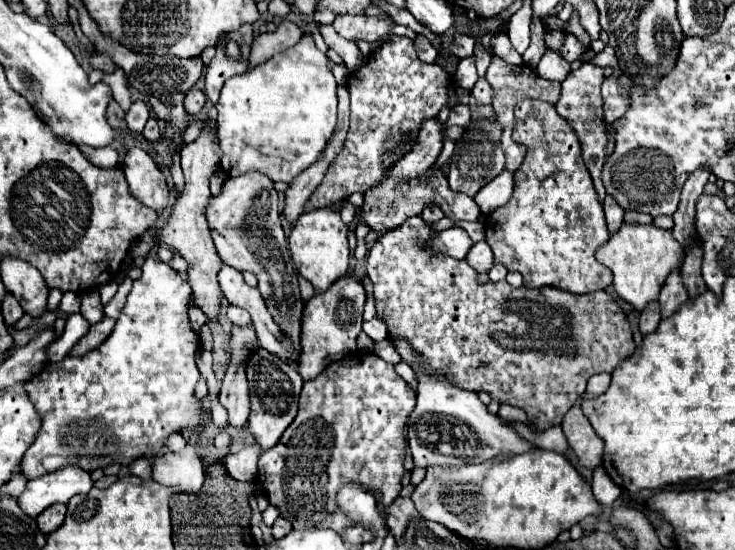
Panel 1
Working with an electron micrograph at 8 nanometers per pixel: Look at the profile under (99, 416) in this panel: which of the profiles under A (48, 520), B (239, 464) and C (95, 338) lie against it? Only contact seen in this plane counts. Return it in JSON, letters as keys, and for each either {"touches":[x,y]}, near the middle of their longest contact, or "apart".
{"A":"apart","B":"apart","C":{"touches":[97,345]}}

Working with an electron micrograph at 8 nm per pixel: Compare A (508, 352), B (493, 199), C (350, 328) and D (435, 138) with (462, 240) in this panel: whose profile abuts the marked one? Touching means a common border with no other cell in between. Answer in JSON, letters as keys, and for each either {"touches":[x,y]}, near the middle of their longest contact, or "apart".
{"A":{"touches":[441,251]},"B":"apart","C":"apart","D":"apart"}

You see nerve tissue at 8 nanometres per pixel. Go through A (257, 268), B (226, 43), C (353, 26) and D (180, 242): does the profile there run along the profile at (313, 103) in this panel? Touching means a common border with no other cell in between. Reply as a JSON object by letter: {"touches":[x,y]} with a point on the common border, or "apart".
{"A":{"touches":[253,171]},"B":{"touches":[221,89]},"C":"apart","D":{"touches":[218,145]}}

